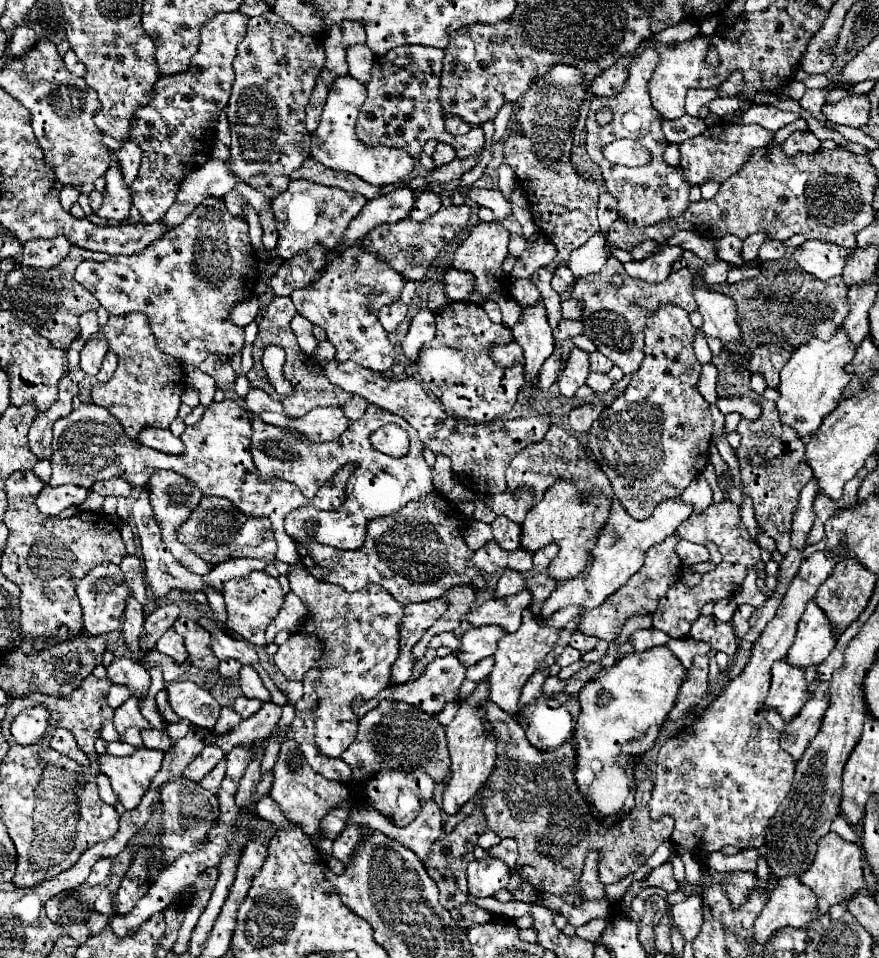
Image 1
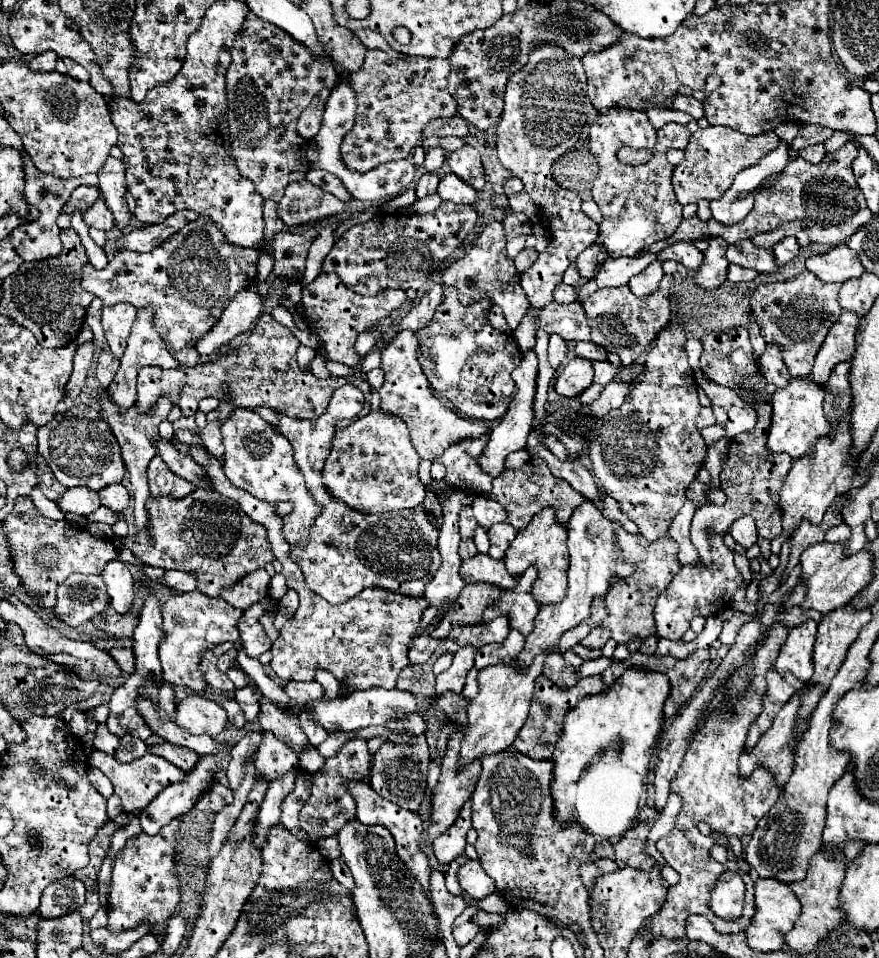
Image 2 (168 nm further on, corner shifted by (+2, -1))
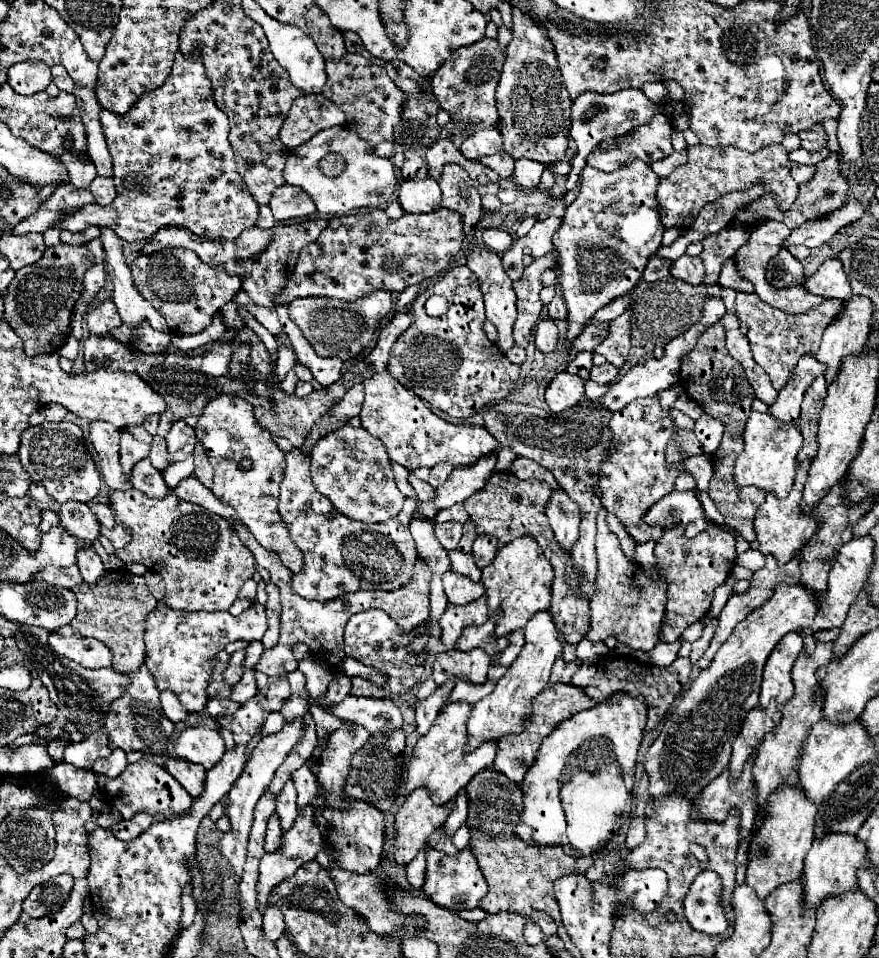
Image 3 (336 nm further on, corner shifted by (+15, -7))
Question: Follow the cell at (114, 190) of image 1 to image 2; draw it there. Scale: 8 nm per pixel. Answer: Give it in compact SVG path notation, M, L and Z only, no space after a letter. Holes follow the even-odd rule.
M98 199L86 213L84 213L84 223L88 227L94 229L102 229L102 231L110 231L114 227L114 217L110 213L110 209L106 209L106 203L102 199Z

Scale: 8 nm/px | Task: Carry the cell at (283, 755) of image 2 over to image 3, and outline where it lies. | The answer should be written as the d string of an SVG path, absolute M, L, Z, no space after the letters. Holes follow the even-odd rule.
M269 713L269 717L265 719L259 735L263 735L263 733L277 733L277 731L281 731L283 723L285 723L285 719L283 719L281 713Z

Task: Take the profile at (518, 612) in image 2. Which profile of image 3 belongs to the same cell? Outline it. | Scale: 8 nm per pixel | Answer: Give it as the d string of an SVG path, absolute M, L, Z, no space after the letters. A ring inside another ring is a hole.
M491 615L479 627L465 627L459 641L455 643L455 647L459 651L471 651L475 647L483 647L489 655L503 651L509 645L509 635L505 635L501 639L495 637L495 619L497 619L497 615Z

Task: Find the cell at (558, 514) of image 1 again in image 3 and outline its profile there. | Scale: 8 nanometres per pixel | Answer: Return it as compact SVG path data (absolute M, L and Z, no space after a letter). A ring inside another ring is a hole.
M521 537L513 543L507 543L503 549L497 551L493 563L483 569L481 583L487 589L487 605L489 611L495 613L497 609L503 609L503 617L497 619L497 637L503 637L507 633L519 631L525 627L525 623L539 611L549 609L551 601L551 583L553 583L553 567L549 559L545 559L539 543L533 537Z

